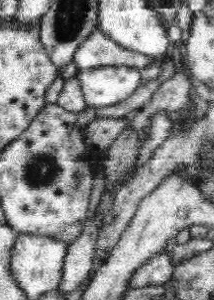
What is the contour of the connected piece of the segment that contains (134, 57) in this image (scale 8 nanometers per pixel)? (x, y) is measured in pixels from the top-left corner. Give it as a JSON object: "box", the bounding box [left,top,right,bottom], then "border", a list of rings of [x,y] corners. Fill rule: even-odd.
{"box":[73,30,164,71],"border":[[[100,30],[93,31],[82,42],[73,56],[73,63],[79,71],[103,65],[125,65],[141,70],[149,64],[160,64],[164,58],[149,57],[119,46]]]}

